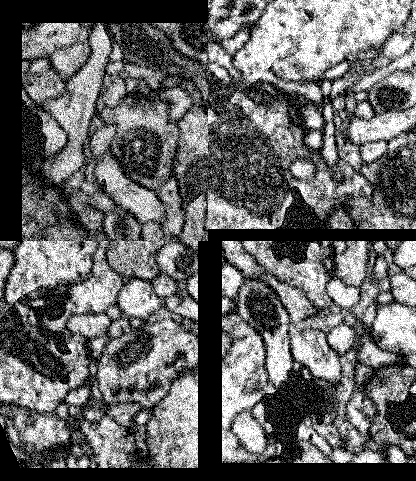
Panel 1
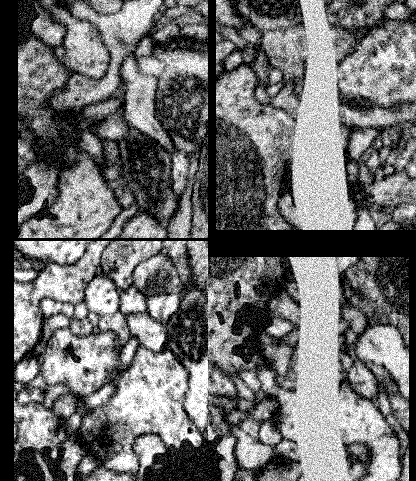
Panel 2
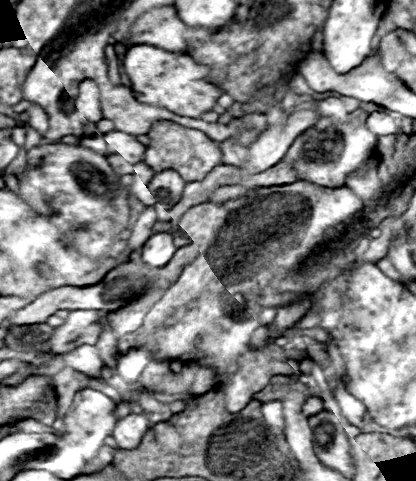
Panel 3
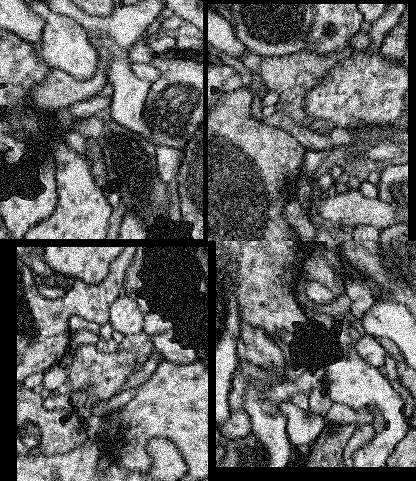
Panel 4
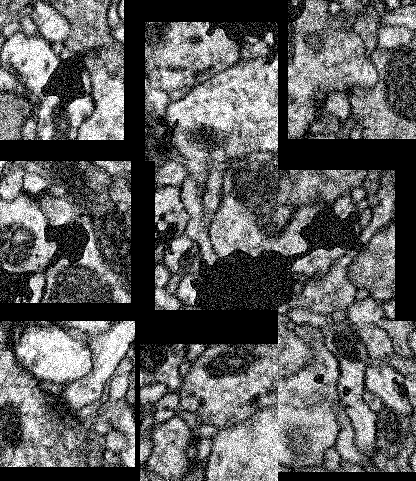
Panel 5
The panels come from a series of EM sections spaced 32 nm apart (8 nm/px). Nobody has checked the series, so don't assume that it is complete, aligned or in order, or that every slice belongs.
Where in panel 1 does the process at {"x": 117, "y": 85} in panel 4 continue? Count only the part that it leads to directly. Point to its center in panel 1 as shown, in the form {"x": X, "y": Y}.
{"x": 145, "y": 205}

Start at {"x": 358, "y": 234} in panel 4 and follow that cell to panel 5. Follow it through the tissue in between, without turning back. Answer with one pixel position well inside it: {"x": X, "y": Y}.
{"x": 390, "y": 37}

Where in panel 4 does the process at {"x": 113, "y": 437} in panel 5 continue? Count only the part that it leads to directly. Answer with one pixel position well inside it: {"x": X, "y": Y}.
{"x": 90, "y": 128}

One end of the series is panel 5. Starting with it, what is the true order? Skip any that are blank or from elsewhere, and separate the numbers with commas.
5, 3, 1, 2, 4

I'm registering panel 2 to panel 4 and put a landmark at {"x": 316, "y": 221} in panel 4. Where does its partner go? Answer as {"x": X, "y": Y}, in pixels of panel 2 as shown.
{"x": 360, "y": 207}

